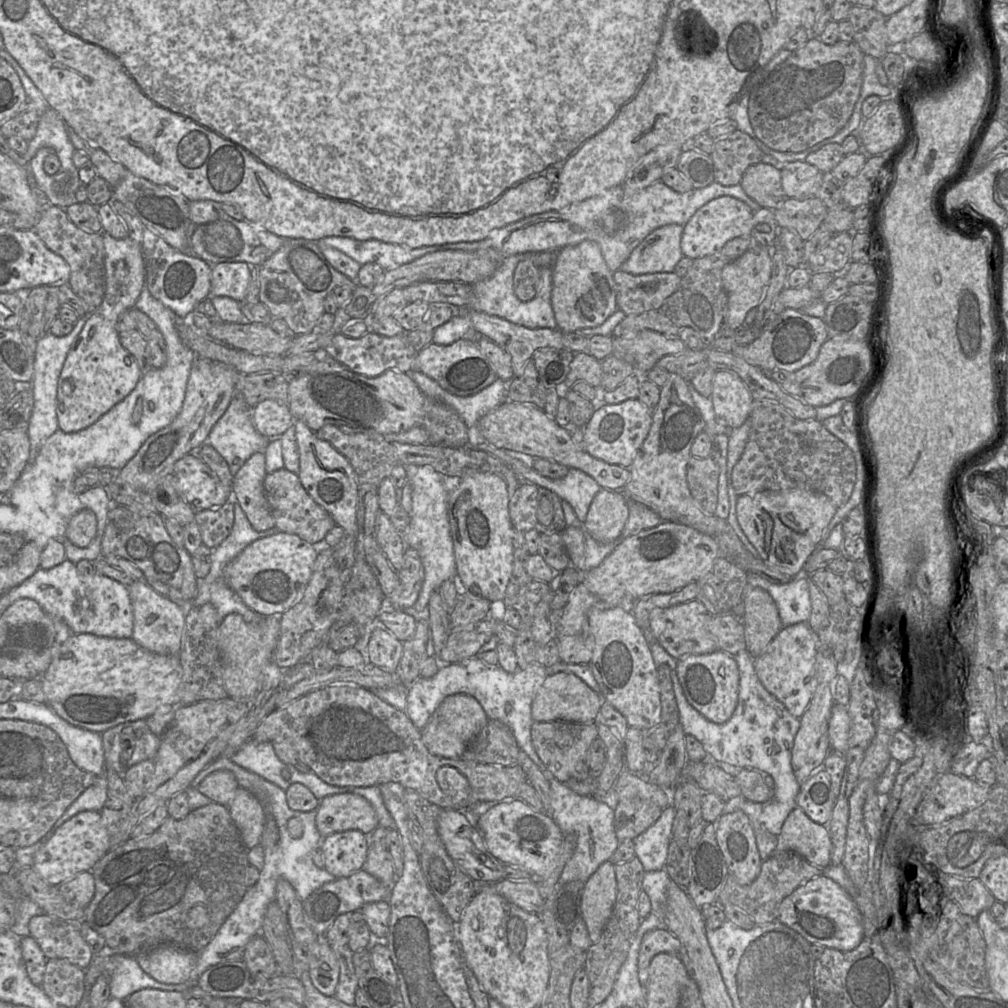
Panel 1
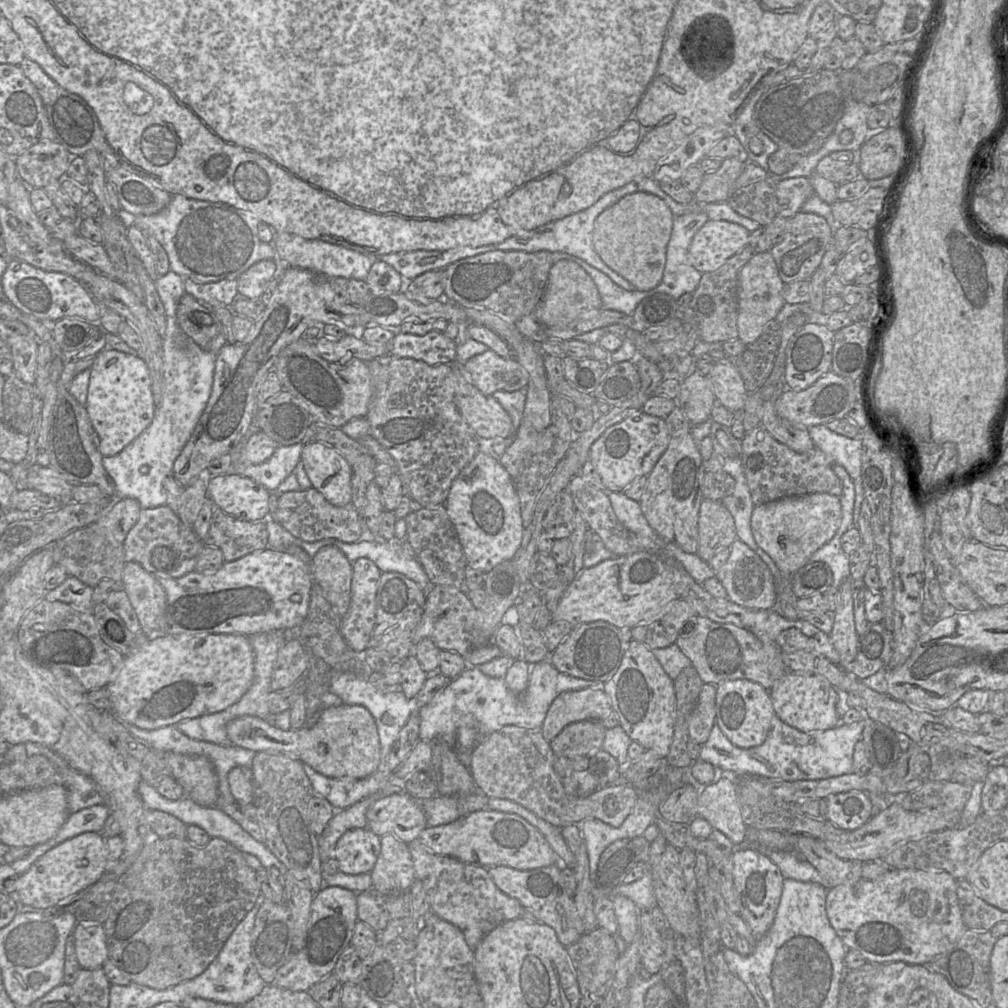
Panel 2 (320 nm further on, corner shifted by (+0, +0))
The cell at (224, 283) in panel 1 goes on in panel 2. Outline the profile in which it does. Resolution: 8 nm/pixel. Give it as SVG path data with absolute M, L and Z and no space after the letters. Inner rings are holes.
M277 259L262 260L253 264L237 278L238 297L260 298L268 283L274 277L279 277L280 264Z

